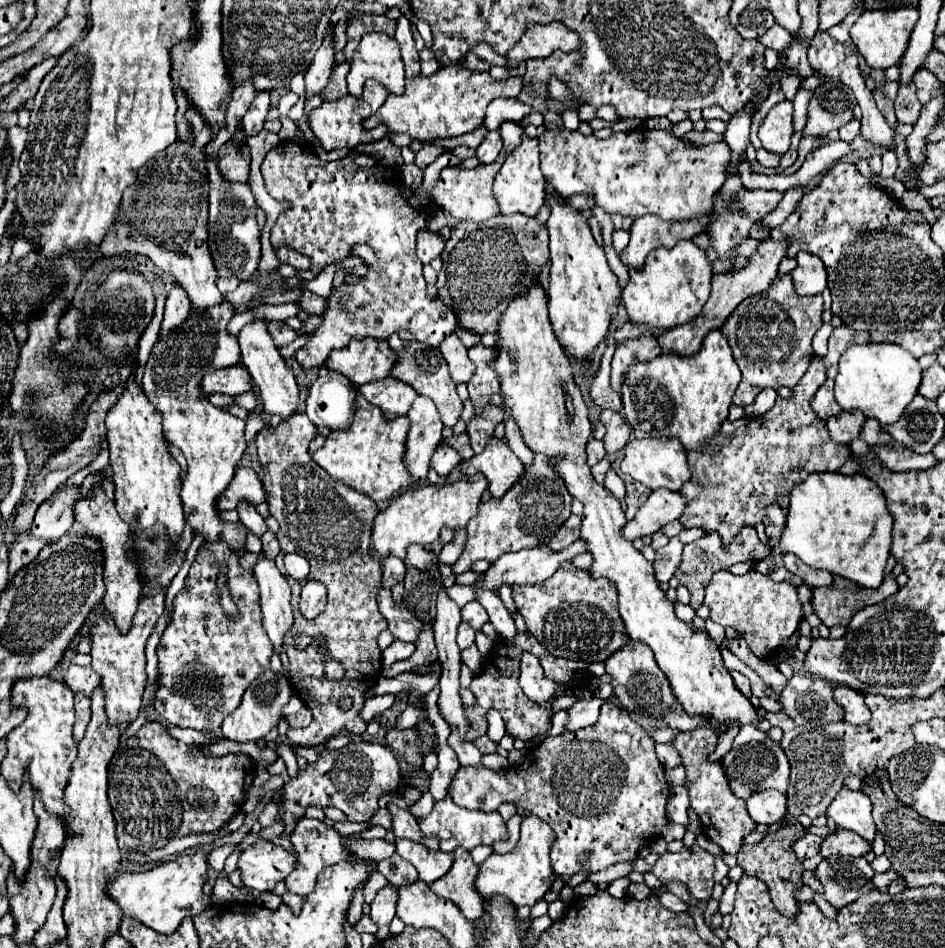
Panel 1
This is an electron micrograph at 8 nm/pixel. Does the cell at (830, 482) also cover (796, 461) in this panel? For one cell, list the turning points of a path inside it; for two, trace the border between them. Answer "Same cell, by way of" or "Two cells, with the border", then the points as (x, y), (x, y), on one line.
Two cells, with the border (789, 507), (789, 497), (795, 485), (798, 485), (801, 481), (804, 481), (811, 473), (829, 471)

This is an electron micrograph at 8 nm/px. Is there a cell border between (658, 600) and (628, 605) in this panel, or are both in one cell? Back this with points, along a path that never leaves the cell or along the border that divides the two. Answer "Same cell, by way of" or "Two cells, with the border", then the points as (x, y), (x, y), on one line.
Same cell, by way of (642, 594)

